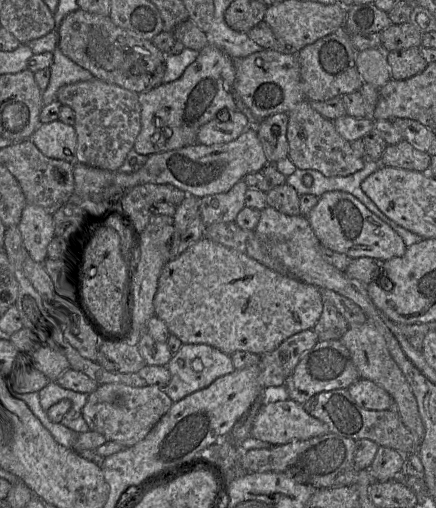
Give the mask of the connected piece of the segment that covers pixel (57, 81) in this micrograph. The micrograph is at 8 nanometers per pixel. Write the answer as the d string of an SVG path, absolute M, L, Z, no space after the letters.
M57 47L52 53L53 62L49 67L50 80L47 88L42 91L44 105L57 99L57 91L61 86L95 78L88 70L65 56Z

